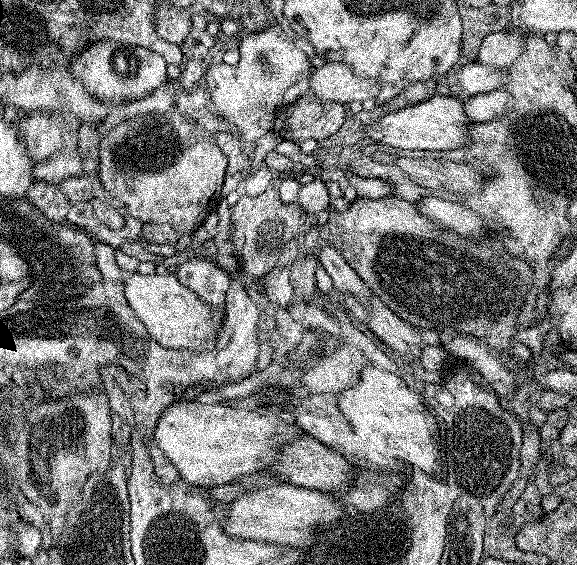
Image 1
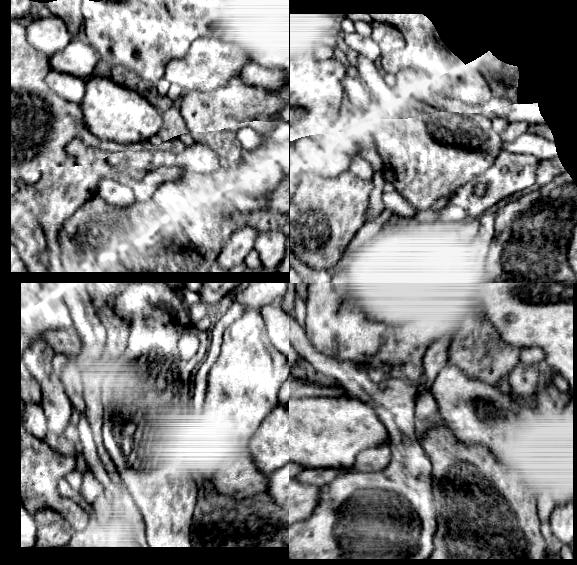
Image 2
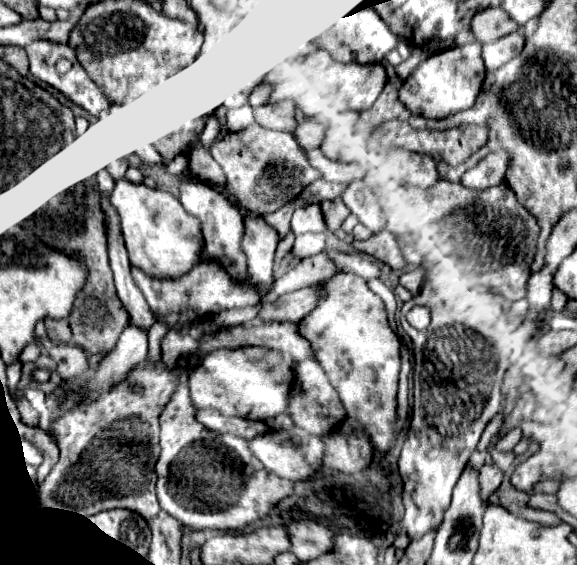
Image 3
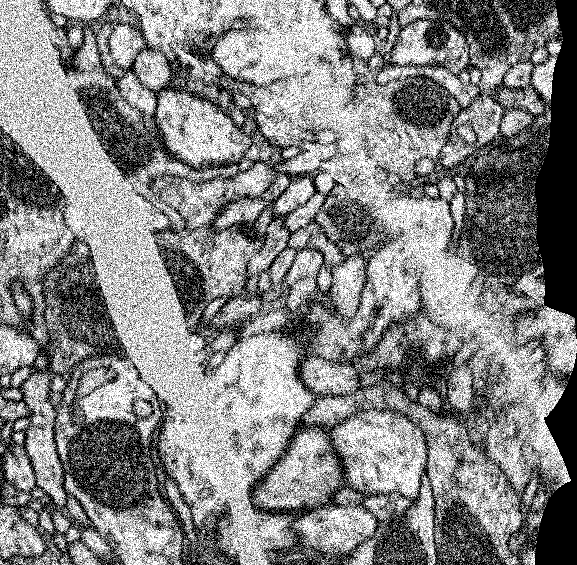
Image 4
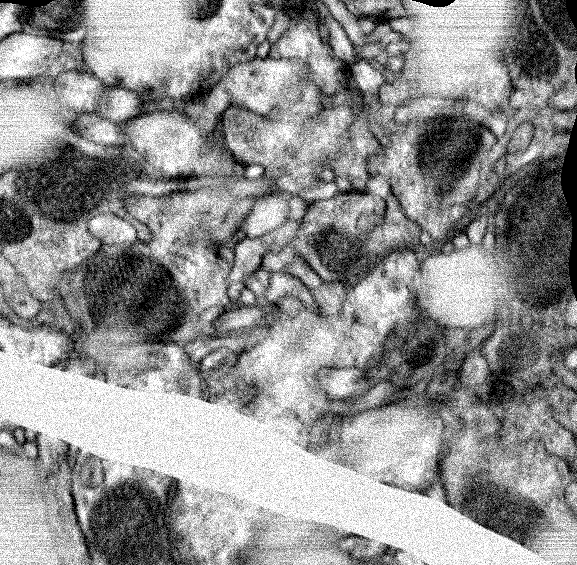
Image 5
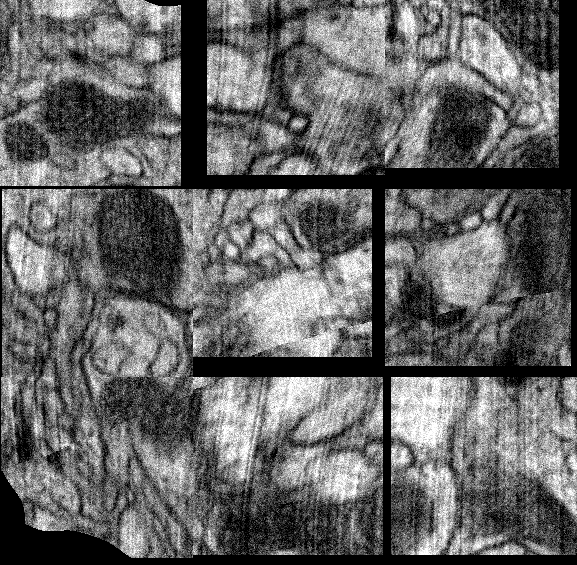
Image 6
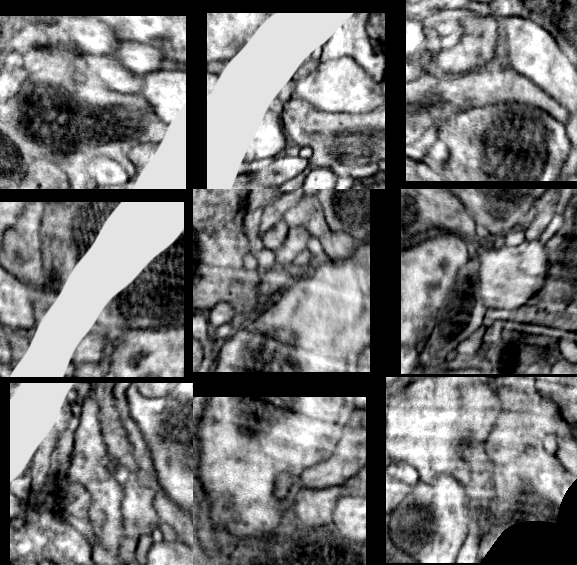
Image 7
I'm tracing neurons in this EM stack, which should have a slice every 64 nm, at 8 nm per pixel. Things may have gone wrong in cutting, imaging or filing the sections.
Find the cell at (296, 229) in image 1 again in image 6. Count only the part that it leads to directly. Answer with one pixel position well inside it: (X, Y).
(326, 212)

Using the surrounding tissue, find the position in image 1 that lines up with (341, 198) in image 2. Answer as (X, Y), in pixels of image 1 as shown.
(247, 217)

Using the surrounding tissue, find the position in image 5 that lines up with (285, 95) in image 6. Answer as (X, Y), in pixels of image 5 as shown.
(234, 153)

